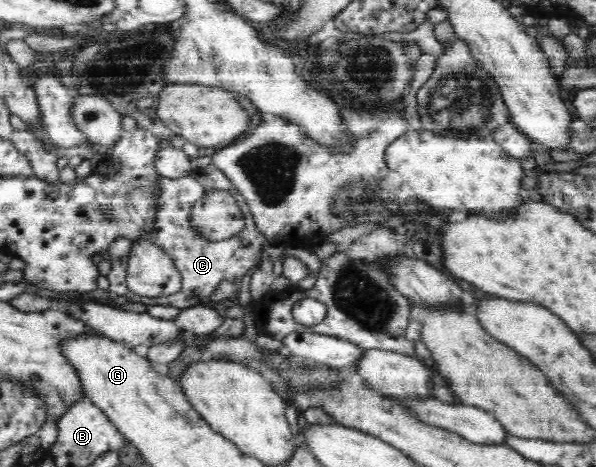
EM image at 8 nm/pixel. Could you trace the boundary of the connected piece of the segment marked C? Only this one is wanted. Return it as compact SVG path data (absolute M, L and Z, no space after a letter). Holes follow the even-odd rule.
M211 164L205 169L202 169L202 170L197 169L195 171L187 172L186 175L183 175L183 177L167 177L165 175L157 175L157 177L153 177L152 180L148 181L148 184L146 185L146 189L148 189L148 191L149 191L150 199L153 200L153 218L151 218L150 225L145 227L145 229L142 229L142 233L139 234L137 238L133 239L133 241L131 241L131 248L130 248L130 252L129 252L128 256L114 257L114 256L109 255L111 269L110 269L109 273L107 273L107 276L106 276L110 283L109 288L108 288L109 293L112 293L113 295L115 295L115 297L119 296L119 295L125 296L125 295L127 295L127 293L129 293L129 288L128 288L128 285L126 284L126 275L127 275L127 266L129 263L129 256L130 256L132 249L135 248L137 244L141 244L141 243L149 243L149 244L153 244L153 245L157 246L157 248L161 248L161 250L163 250L163 252L165 252L165 254L167 254L167 256L169 256L174 261L174 264L177 266L177 269L181 272L181 275L182 275L181 289L177 293L163 297L163 299L161 299L161 305L170 305L170 306L178 307L181 309L193 307L193 306L209 306L209 293L211 293L211 291L213 291L213 289L215 289L215 287L217 287L217 285L219 285L219 281L223 281L223 279L235 279L235 277L243 277L245 275L245 273L247 273L247 271L249 271L249 269L258 267L258 265L261 261L261 256L263 254L262 248L263 248L264 238L261 237L260 234L257 232L256 226L254 225L254 222L252 221L251 217L249 217L246 214L246 208L244 205L245 198L241 195L241 193L236 192L236 189L233 187L233 184L230 183L229 179L227 179L227 177L225 177L225 174L223 174L223 172L221 172L221 170L217 170ZM215 191L227 192L231 195L236 196L237 201L245 214L245 217L244 217L245 218L245 221L244 221L245 228L238 235L235 235L234 237L231 237L231 238L223 240L223 241L216 241L215 243L213 243L213 242L209 242L209 241L205 240L203 237L200 237L194 231L194 228L191 226L191 221L189 218L189 211L191 211L191 207L192 207L193 203L195 203L195 201L197 201L197 199L204 197L204 195L207 192L215 192Z

